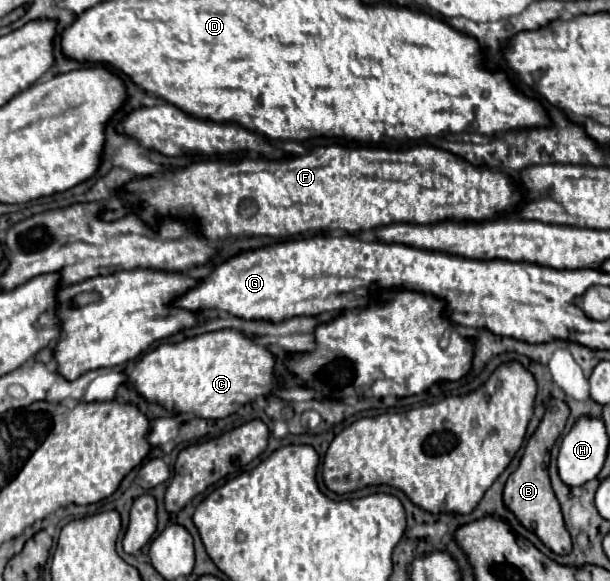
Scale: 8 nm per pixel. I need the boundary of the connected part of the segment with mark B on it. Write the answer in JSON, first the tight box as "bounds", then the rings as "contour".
{"bounds":[504,397,572,555],"contour":[[[552,397],[546,405],[546,413],[544,413],[538,429],[528,439],[528,445],[524,449],[524,455],[522,455],[518,469],[508,477],[506,487],[504,487],[506,507],[518,517],[518,521],[522,521],[524,527],[528,527],[528,529],[532,527],[534,533],[540,537],[540,541],[558,555],[566,555],[572,551],[572,539],[570,539],[570,533],[564,525],[560,503],[550,487],[548,461],[550,461],[550,449],[556,443],[556,439],[560,437],[560,433],[566,425],[566,419],[568,419],[568,405],[562,399]]]}

